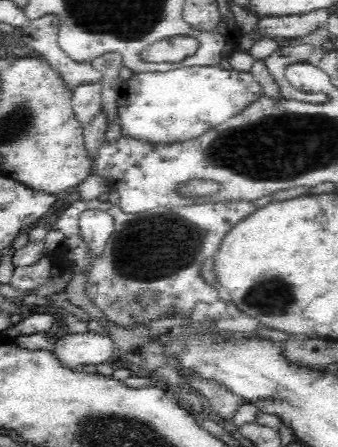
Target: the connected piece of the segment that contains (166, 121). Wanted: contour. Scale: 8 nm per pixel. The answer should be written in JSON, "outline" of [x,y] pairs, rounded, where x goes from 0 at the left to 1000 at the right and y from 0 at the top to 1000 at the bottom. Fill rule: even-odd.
{"outline":[[[571,148],[491,161],[393,166],[343,188],[346,251],[358,291],[450,315],[538,315],[604,300],[781,219],[775,192],[737,161],[639,148]]]}

